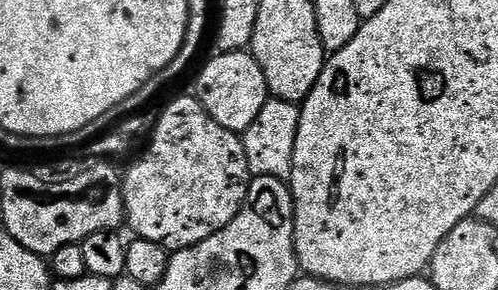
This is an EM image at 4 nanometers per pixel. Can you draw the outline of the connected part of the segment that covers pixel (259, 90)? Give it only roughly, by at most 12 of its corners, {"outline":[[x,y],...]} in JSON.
{"outline":[[250,51],[219,52],[194,95],[225,130],[242,134],[269,99]]}

